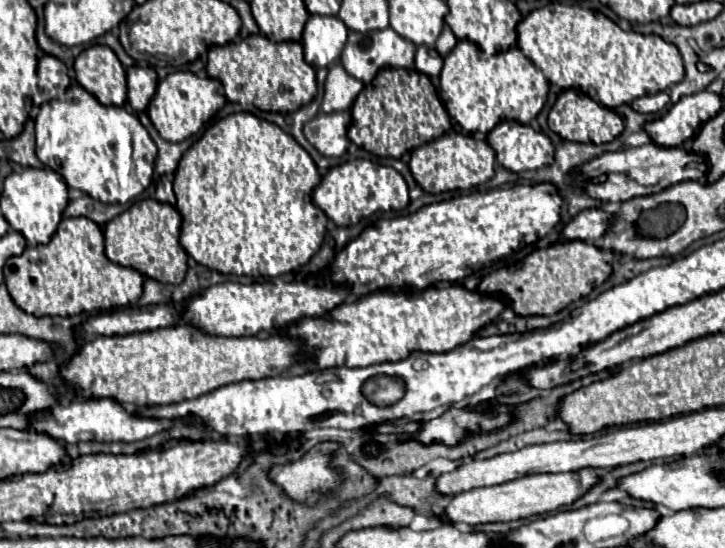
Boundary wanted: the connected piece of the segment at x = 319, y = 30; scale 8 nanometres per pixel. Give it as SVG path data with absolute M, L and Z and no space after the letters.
M312 15L304 27L304 57L306 61L320 69L330 67L340 59L348 37L348 29L340 23L338 17L332 15Z

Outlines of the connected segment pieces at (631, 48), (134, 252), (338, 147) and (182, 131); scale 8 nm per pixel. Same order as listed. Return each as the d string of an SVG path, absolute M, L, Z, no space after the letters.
M554 1L550 5L534 9L518 25L518 47L528 59L532 59L532 63L544 73L544 77L550 83L562 89L580 89L596 103L608 109L616 109L618 105L632 103L634 99L644 95L656 95L684 79L684 63L676 45L666 43L658 35L624 31L600 11L584 9L580 5L564 5Z
M156 199L136 201L128 211L120 213L106 225L106 257L112 263L136 269L154 281L180 285L188 269L188 253L178 243L180 223L180 213L168 203L156 203Z
M340 111L336 115L316 115L306 123L306 139L326 157L342 157L350 145L348 127L352 125L350 111Z
M176 71L170 73L156 89L154 99L148 105L148 115L152 119L152 125L164 139L168 141L184 141L192 135L196 135L226 103L224 87L220 81L210 77L198 77L190 71Z

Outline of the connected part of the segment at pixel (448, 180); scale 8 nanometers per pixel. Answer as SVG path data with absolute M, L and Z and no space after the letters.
M450 131L436 141L416 147L410 157L410 171L418 185L428 193L470 189L486 183L494 175L494 149L486 141L476 141L470 135Z

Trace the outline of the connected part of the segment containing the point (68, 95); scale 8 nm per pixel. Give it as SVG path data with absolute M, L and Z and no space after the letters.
M72 85L60 99L54 99L40 107L40 113L36 117L36 155L46 167L60 173L68 187L80 189L102 203L124 205L150 186L156 159L156 145L152 143L148 131L144 129L135 113L129 113L125 107L104 107L94 95L84 91L80 85Z

